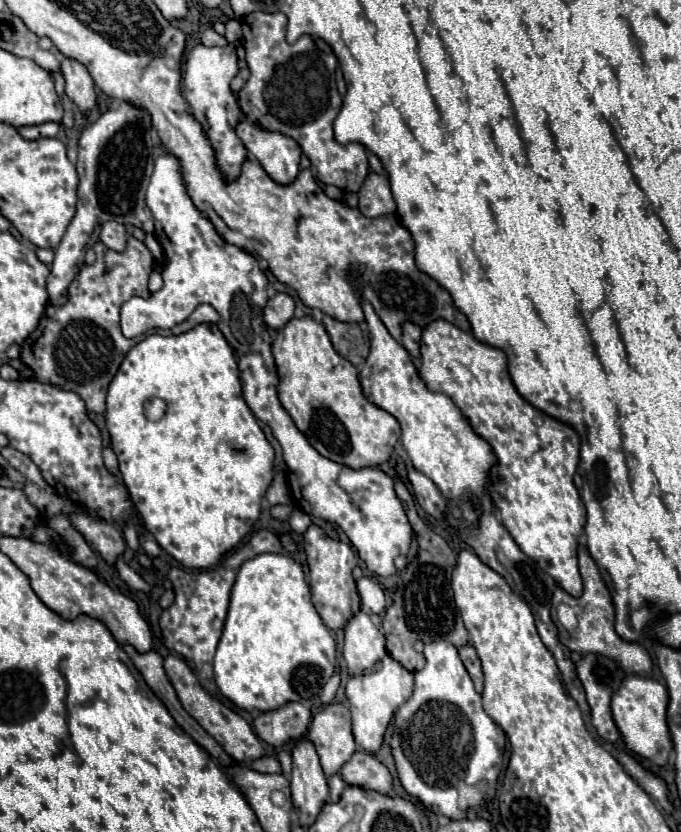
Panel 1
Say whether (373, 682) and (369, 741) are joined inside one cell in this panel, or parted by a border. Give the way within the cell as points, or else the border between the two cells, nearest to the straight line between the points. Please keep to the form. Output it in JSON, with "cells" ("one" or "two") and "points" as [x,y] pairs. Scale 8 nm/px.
{"cells":"one","points":[[366,723]]}

